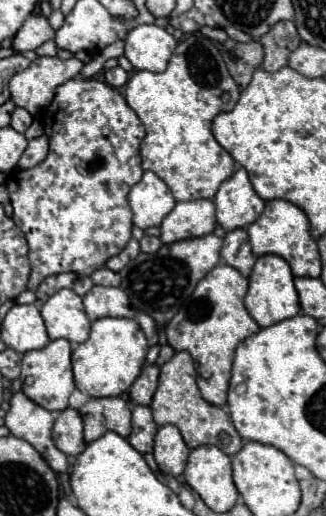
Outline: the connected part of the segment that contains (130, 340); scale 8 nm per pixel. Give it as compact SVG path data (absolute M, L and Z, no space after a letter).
M99 318L85 342L73 348L73 377L77 388L93 398L121 396L141 374L149 344L135 318Z

